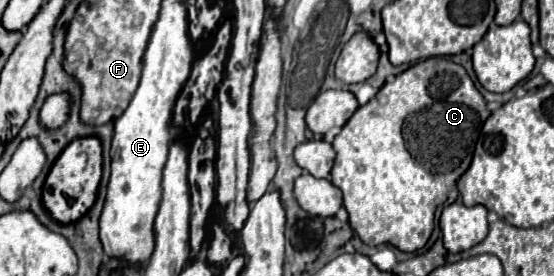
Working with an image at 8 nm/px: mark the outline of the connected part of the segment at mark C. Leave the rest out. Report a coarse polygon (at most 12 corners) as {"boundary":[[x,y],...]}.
{"boundary":[[411,65],[333,139],[365,245],[425,247],[489,115]]}

